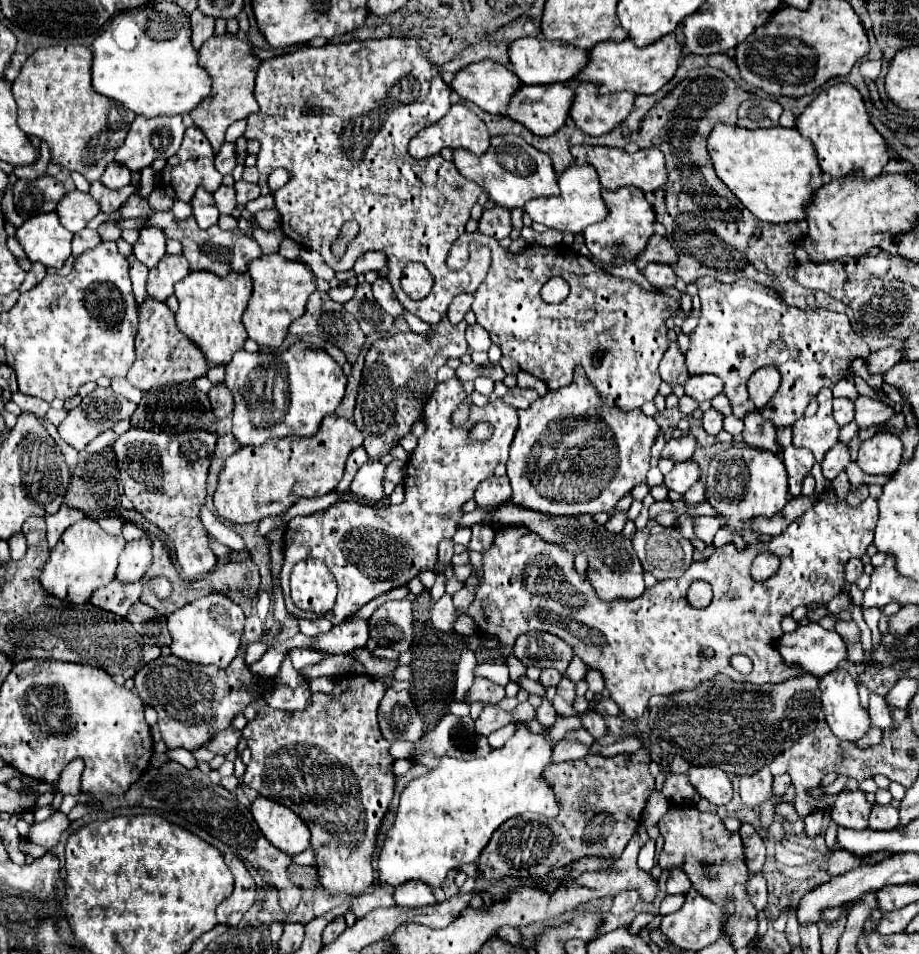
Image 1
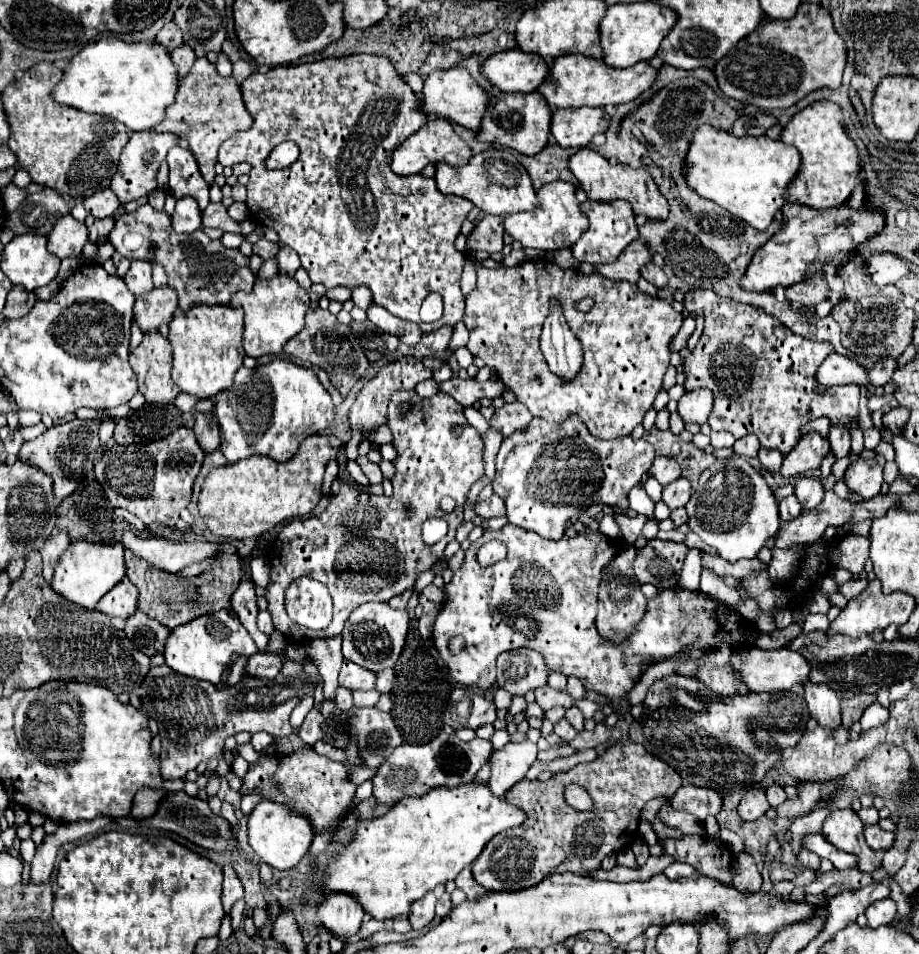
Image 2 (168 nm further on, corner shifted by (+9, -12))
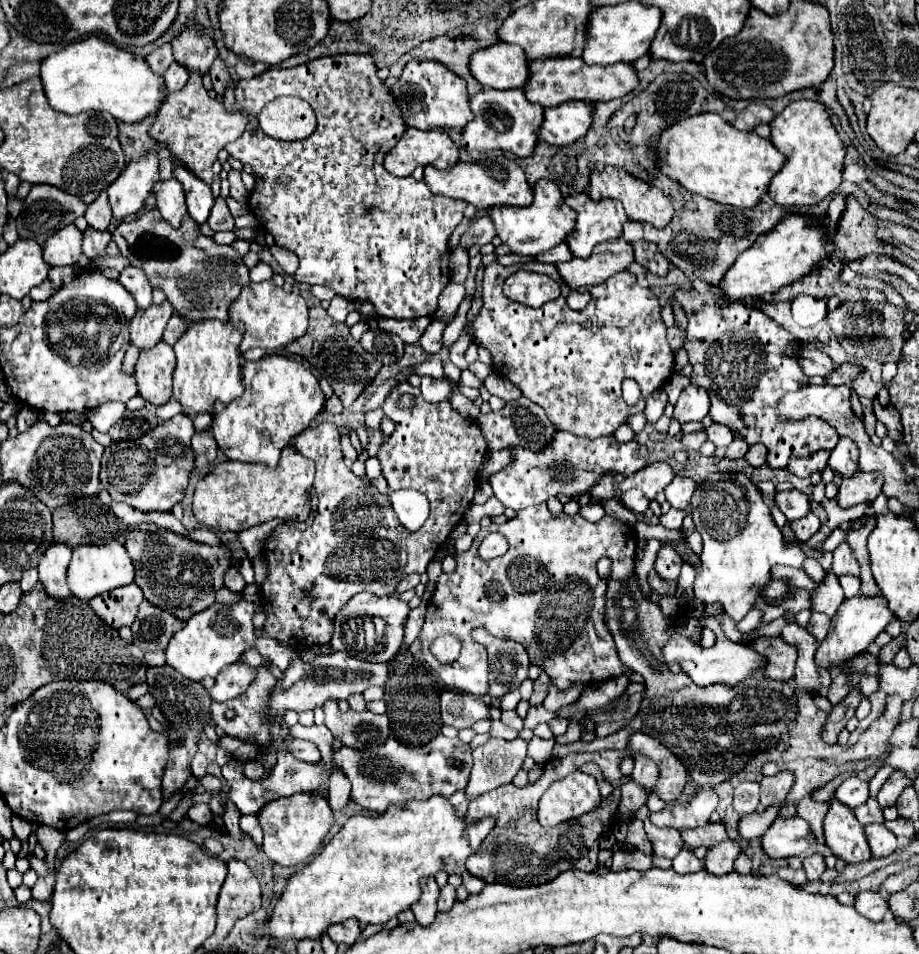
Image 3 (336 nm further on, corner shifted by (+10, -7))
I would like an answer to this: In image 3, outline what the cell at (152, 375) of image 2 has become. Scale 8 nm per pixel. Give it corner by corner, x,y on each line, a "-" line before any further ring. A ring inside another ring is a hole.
167,342
139,354
135,366
135,380
139,394
151,404
165,404
171,398
171,376
175,368
175,354

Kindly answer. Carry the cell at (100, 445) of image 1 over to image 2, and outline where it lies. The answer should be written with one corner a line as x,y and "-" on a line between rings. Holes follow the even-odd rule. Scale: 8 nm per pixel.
106,419
102,425
100,425
100,429
98,429
101,449
102,451
106,451
106,441
112,437
112,433
114,433
114,425
116,425
116,421
114,419

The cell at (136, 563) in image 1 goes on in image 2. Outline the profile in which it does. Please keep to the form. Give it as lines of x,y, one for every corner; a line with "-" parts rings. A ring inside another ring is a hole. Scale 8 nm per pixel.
126,577
122,581
122,585
114,587
110,593
106,593
106,597
102,597
102,601
98,601
96,605
98,611
102,611
108,617
132,617
138,609
138,589
136,585
132,585

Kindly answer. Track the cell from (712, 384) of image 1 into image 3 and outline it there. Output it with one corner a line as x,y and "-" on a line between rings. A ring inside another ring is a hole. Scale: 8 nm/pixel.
691,384
681,392
681,396
675,404
673,418
677,418
681,424
699,422
707,416
707,412
709,412
709,394
707,394
707,390

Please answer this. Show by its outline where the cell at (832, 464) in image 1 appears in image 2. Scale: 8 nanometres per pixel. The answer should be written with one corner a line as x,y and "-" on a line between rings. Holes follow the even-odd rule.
798,477
796,485
794,485
794,495
796,495
798,503
802,505
802,509
810,511
810,509
820,505
820,501
824,497
824,489
822,489
822,483
818,479

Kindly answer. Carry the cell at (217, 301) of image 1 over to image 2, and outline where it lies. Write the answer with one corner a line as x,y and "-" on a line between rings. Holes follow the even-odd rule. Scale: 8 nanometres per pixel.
196,305
188,313
182,313
178,309
170,323
168,335
168,341
174,349
172,367
174,383
184,393
194,395
196,399
210,399
216,393
230,389
234,373
244,361
242,333
244,333
242,309
230,309
228,305
218,307

